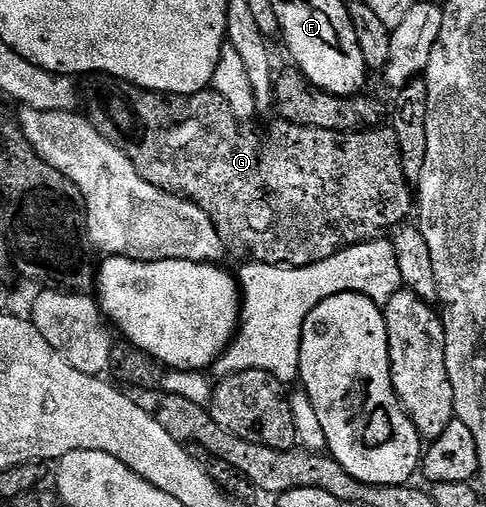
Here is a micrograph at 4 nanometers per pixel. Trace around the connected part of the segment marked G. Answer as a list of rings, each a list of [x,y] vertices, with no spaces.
[[[99,76],[92,77],[87,86],[91,93],[91,111],[89,117],[95,123],[95,127],[117,148],[129,156],[129,160],[137,168],[139,175],[151,184],[169,192],[178,194],[179,197],[195,202],[204,212],[211,217],[219,235],[223,237],[224,247],[231,250],[237,257],[247,262],[264,262],[270,266],[308,266],[317,264],[329,256],[333,256],[338,250],[344,250],[346,246],[356,246],[362,242],[370,242],[378,239],[382,230],[388,232],[404,225],[407,218],[413,214],[413,186],[407,183],[407,174],[403,171],[403,154],[398,142],[398,137],[391,128],[360,128],[354,132],[346,130],[326,130],[325,128],[313,128],[312,126],[295,126],[287,121],[275,120],[271,131],[263,135],[261,131],[254,130],[250,121],[239,119],[233,112],[230,104],[224,100],[218,92],[212,88],[202,90],[196,94],[162,94],[156,90],[143,90],[131,82],[112,81],[111,87],[106,90],[103,87],[104,79]]]

